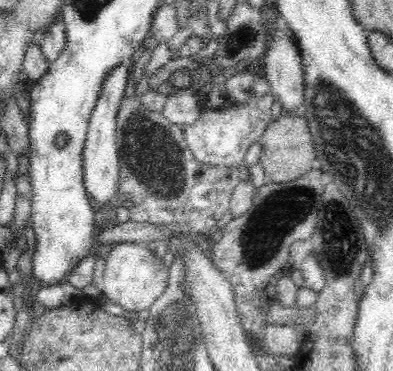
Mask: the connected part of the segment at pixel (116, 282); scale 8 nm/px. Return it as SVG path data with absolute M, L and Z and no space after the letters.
M118 244L106 252L106 268L102 282L102 296L128 312L142 312L166 292L170 268L162 258L156 258L154 252L146 248L146 244Z

